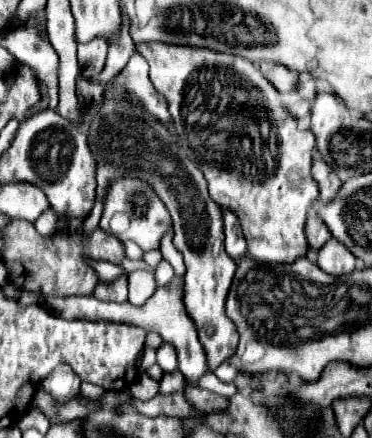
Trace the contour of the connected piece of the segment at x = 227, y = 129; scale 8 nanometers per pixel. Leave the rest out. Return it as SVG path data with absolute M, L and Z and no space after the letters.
M123 17L119 39L109 45L109 55L103 71L91 81L97 85L107 85L107 81L117 77L127 65L133 49L145 55L151 67L151 83L167 99L173 127L181 139L181 147L185 155L189 155L189 159L195 161L203 171L211 199L239 217L243 235L249 245L247 253L253 259L259 259L259 263L293 263L295 259L305 257L309 253L309 243L305 237L307 211L319 197L319 185L311 175L315 135L311 131L297 129L297 119L285 109L281 93L273 87L273 83L243 57L169 43L133 45L127 33L127 17Z

